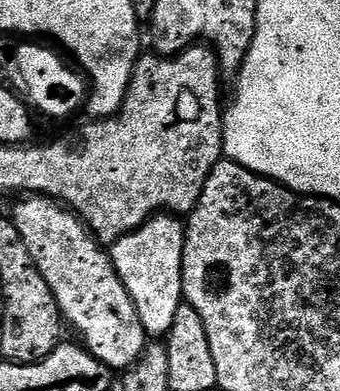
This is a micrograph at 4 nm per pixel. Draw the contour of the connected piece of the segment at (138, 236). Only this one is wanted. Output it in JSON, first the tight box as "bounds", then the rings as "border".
{"bounds":[109,213,185,337],"border":[[[160,213],[147,220],[143,226],[133,233],[121,237],[110,248],[109,254],[125,289],[129,289],[129,297],[133,297],[133,305],[137,305],[137,317],[141,317],[141,325],[151,337],[165,337],[173,329],[173,317],[177,317],[179,304],[183,298],[183,240],[185,227],[176,216]]]}

